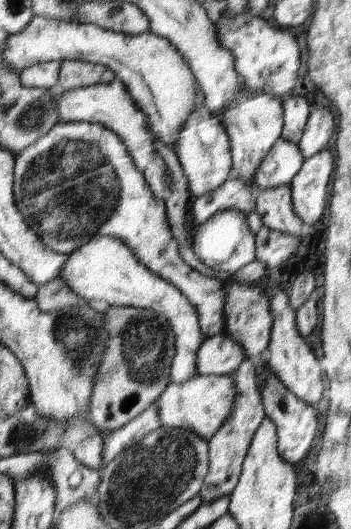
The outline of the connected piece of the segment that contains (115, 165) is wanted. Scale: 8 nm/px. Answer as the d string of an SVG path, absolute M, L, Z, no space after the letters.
M60 122L48 136L44 136L38 144L32 145L32 148L28 148L17 159L16 202L31 228L56 252L71 255L96 236L112 236L124 240L142 265L178 286L188 297L200 313L200 327L204 337L210 338L224 333L227 305L224 281L204 276L184 263L168 225L165 200L156 200L151 187L148 186L147 178L143 176L144 173L135 166L131 155L128 154L126 143L114 130L108 129L102 123Z

